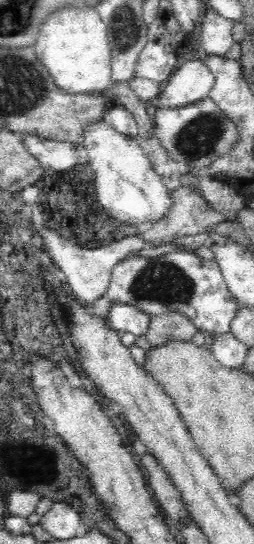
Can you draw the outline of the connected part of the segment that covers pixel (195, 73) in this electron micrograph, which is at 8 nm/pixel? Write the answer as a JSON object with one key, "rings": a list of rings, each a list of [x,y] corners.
{"rings":[[[200,60],[184,62],[168,79],[166,87],[157,95],[156,109],[178,109],[208,96],[213,75]]]}

